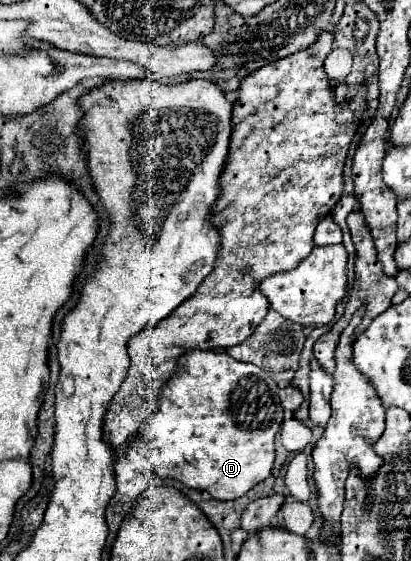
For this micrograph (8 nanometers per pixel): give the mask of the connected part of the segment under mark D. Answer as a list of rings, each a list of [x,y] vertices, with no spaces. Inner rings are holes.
[[[187,351],[185,355],[179,357],[177,361],[177,371],[169,377],[169,381],[163,385],[161,395],[157,399],[157,407],[159,411],[147,421],[147,447],[149,447],[149,461],[153,465],[153,469],[157,471],[157,475],[161,475],[163,479],[177,479],[181,481],[185,487],[189,489],[199,489],[199,491],[207,491],[211,497],[219,499],[219,501],[229,501],[229,499],[237,499],[241,495],[245,495],[251,487],[255,487],[257,483],[261,483],[263,479],[267,479],[271,475],[273,469],[273,459],[275,459],[275,435],[281,429],[283,423],[283,407],[279,403],[279,395],[277,395],[277,383],[271,379],[269,373],[265,373],[265,369],[253,365],[253,363],[243,363],[237,361],[233,357],[229,357],[225,351]]]

